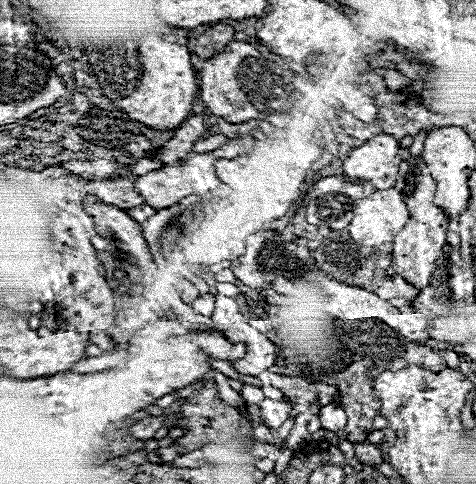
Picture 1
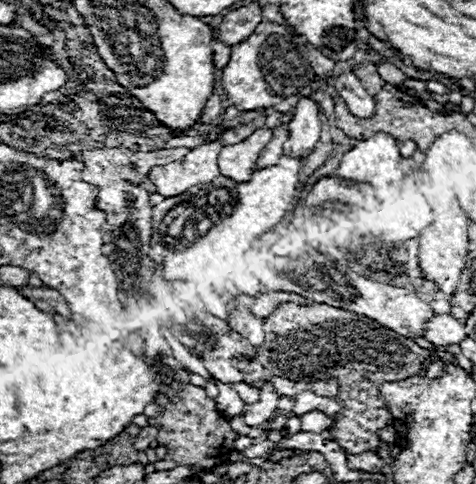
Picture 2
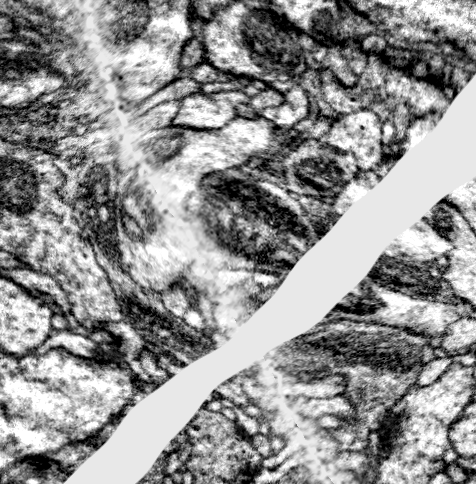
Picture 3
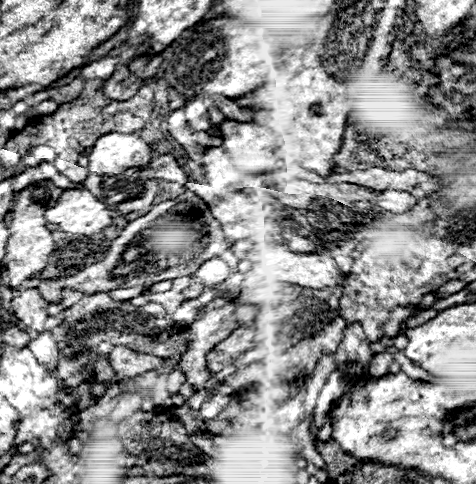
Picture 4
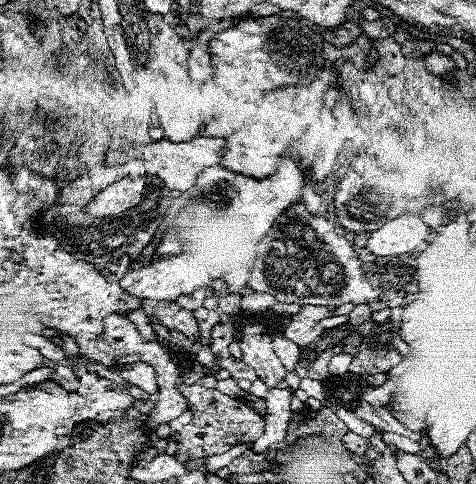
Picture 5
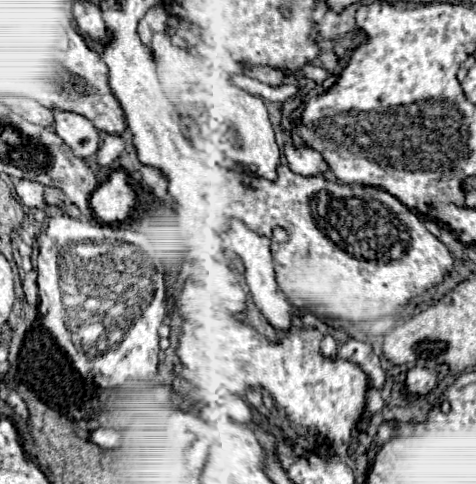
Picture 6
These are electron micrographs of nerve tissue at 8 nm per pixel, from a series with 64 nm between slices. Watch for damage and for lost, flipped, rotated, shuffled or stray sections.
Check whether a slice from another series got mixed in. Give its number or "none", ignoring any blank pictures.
6

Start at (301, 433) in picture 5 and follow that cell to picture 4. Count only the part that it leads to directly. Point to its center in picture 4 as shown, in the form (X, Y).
(161, 446)

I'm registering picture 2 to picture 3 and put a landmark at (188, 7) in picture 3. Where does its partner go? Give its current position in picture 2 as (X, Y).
(210, 54)

